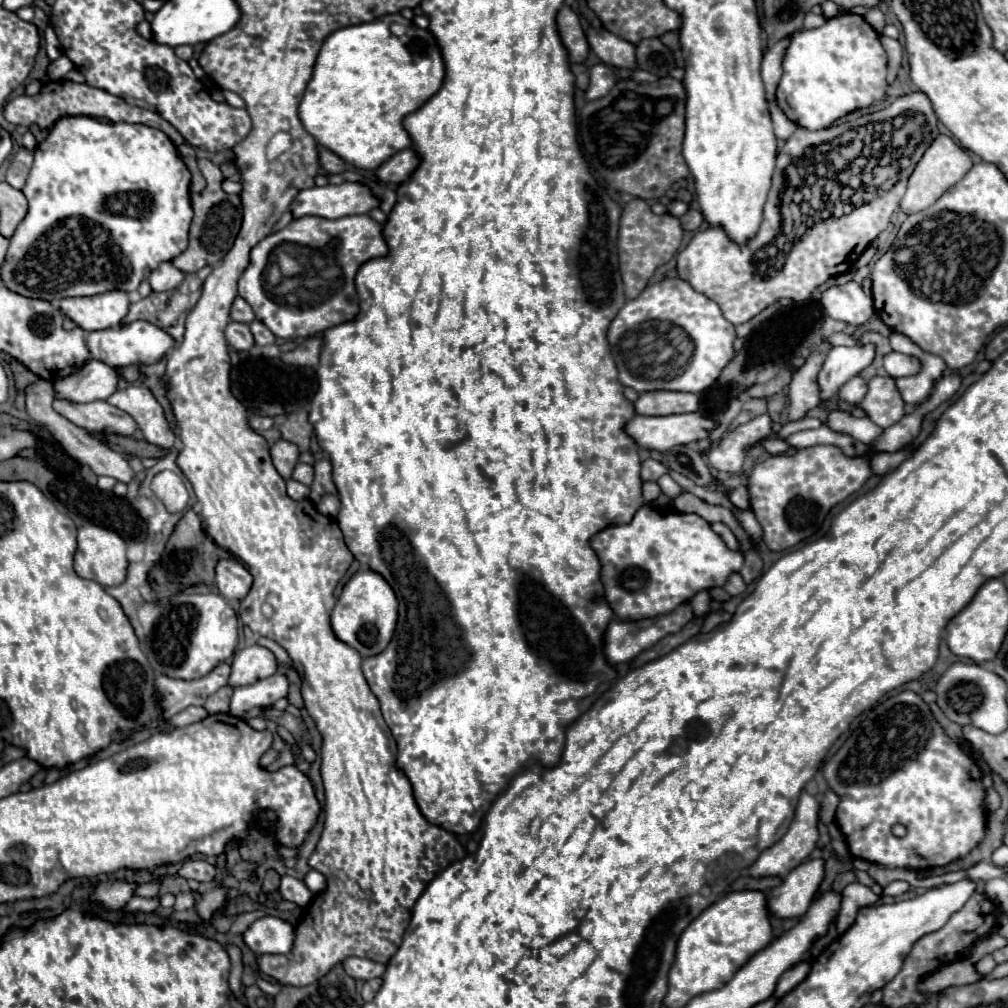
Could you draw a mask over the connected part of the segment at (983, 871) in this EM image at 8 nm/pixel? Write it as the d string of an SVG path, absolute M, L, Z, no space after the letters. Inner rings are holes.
M976 863L976 865L972 865L970 869L966 869L966 875L972 877L972 879L990 881L990 879L994 879L994 877L1000 877L1000 875L1002 875L1002 869L992 867L990 863Z

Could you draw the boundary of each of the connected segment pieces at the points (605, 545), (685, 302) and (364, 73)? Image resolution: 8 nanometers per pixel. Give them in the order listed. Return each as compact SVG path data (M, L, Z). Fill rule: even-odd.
M644 505L626 525L612 525L592 537L602 563L602 581L610 607L622 619L644 619L670 613L698 591L722 587L730 573L740 571L744 555L730 551L710 525L688 513L660 513Z
M680 277L648 285L640 297L620 309L608 329L618 379L624 387L632 387L638 393L656 389L706 391L736 355L734 339L736 329L722 315L718 303L694 291L694 287Z
M384 15L370 23L334 31L324 41L314 65L312 79L300 101L300 121L322 147L334 151L346 163L352 163L360 169L378 169L396 151L412 147L412 139L408 131L404 131L402 119L422 107L440 89L442 81L444 61L436 37L428 29L420 29L400 15ZM390 23L406 25L406 33L402 37L392 35Z

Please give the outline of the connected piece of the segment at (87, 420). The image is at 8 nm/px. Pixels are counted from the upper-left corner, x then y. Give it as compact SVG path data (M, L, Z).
M54 401L54 409L62 417L72 421L74 425L88 429L88 431L112 433L112 435L124 435L124 437L132 437L132 433L136 431L134 419L106 401L82 403L82 405Z

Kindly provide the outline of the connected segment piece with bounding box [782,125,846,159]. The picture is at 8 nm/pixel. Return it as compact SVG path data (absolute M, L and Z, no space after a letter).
M798 127L794 131L794 135L786 141L786 145L782 147L784 153L792 159L792 157L802 157L804 151L808 147L814 145L822 145L822 143L830 143L834 141L838 135L842 135L846 129L844 127L828 127L828 129L820 129L820 131L808 131L804 127Z

